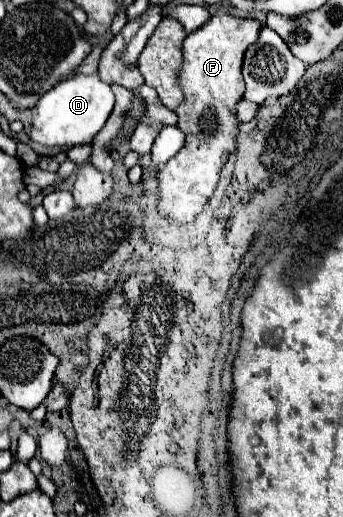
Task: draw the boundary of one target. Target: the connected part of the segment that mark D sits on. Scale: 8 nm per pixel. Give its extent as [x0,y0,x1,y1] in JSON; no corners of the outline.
[28,74,114,146]

